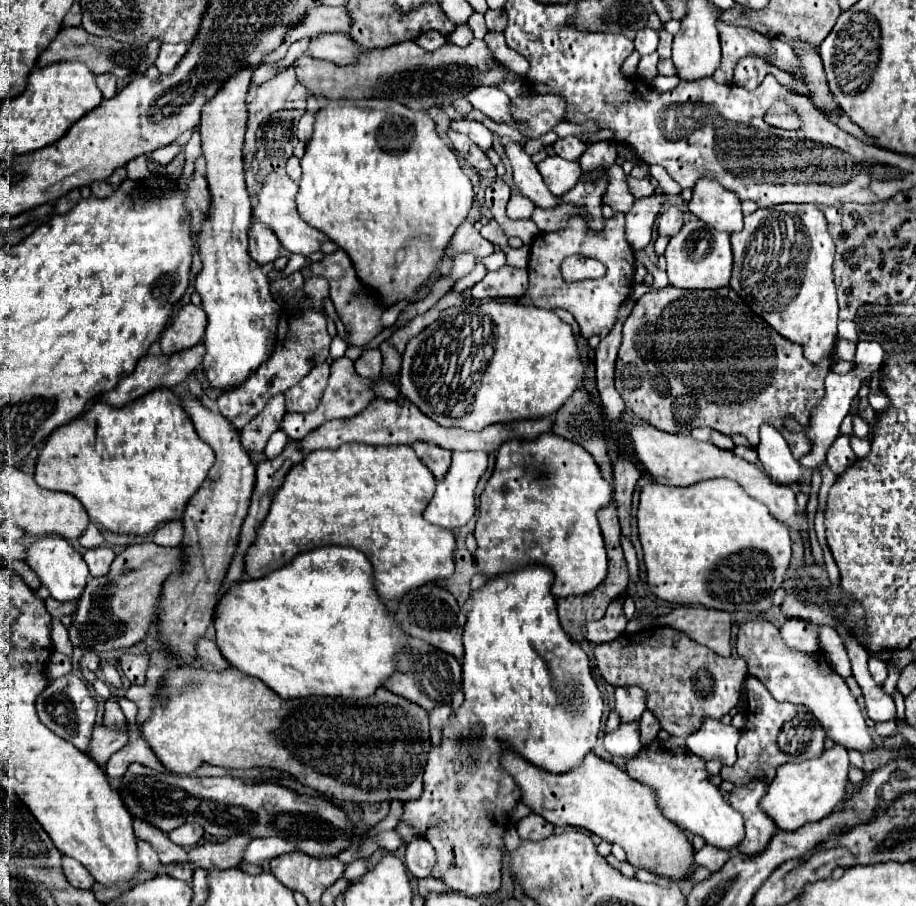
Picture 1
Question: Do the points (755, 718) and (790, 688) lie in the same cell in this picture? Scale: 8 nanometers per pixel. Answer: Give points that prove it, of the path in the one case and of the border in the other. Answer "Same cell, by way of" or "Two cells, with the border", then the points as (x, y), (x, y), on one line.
Two cells, with the border (749, 675), (758, 678), (768, 689), (774, 700), (807, 706), (808, 710), (814, 714), (816, 720), (822, 725), (827, 737)

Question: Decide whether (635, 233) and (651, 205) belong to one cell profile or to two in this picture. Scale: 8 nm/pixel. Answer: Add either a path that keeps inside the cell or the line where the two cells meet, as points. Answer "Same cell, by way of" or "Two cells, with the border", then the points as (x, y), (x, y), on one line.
Same cell, by way of (641, 219)

